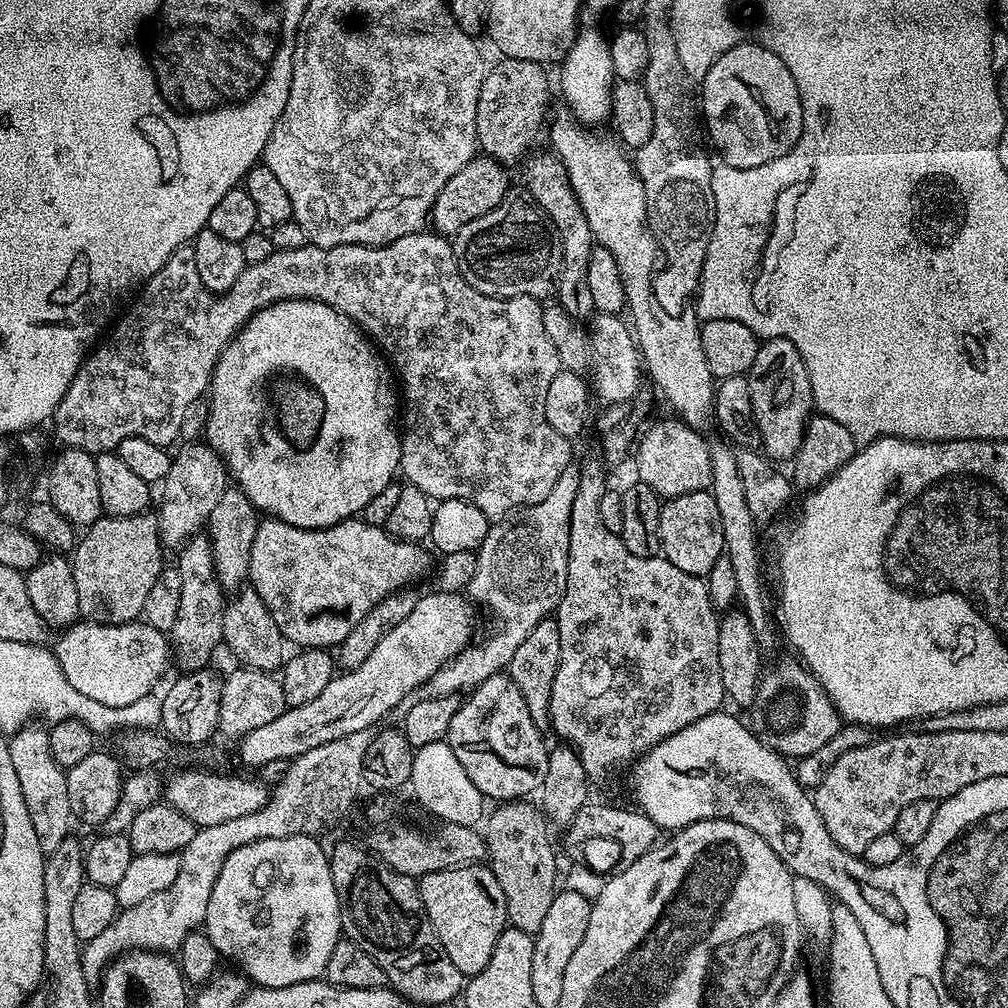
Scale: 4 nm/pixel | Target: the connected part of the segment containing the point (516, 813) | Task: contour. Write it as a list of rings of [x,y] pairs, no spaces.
[[[527,799],[509,800],[495,805],[496,808],[487,813],[482,824],[484,843],[488,845],[487,859],[494,878],[498,878],[498,886],[502,886],[502,895],[506,898],[506,914],[508,924],[523,932],[535,933],[542,930],[542,921],[550,911],[550,902],[554,902],[558,891],[556,885],[556,852],[552,849],[552,840],[548,837],[549,821],[543,811],[535,803]]]

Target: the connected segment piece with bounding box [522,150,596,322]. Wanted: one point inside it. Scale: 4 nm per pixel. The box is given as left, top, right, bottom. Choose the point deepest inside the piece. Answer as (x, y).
(548, 184)

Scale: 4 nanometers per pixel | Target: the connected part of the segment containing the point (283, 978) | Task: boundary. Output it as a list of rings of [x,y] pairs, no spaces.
[[[291,836],[290,838],[266,838],[258,842],[250,842],[246,846],[234,849],[222,862],[222,870],[218,874],[218,882],[214,882],[214,894],[210,894],[210,906],[206,906],[206,918],[202,930],[214,942],[214,950],[220,952],[225,961],[233,960],[235,967],[243,975],[247,976],[253,985],[261,988],[281,988],[282,986],[294,986],[298,982],[315,980],[324,976],[326,962],[330,962],[330,954],[334,946],[342,938],[340,927],[340,903],[338,894],[334,890],[334,878],[328,865],[330,856],[320,845],[321,841],[315,836]]]

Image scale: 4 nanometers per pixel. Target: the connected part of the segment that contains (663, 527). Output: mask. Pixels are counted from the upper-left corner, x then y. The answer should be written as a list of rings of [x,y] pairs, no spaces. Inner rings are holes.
[[[705,490],[702,492],[691,492],[690,494],[682,494],[681,496],[674,496],[668,499],[665,499],[660,506],[660,546],[662,549],[662,555],[665,560],[674,562],[674,566],[678,566],[678,570],[686,570],[686,574],[694,574],[701,578],[707,577],[708,572],[714,566],[714,562],[718,562],[718,558],[722,555],[725,555],[723,534],[722,534],[722,521],[721,515],[718,514],[717,503],[714,502],[711,491]]]

